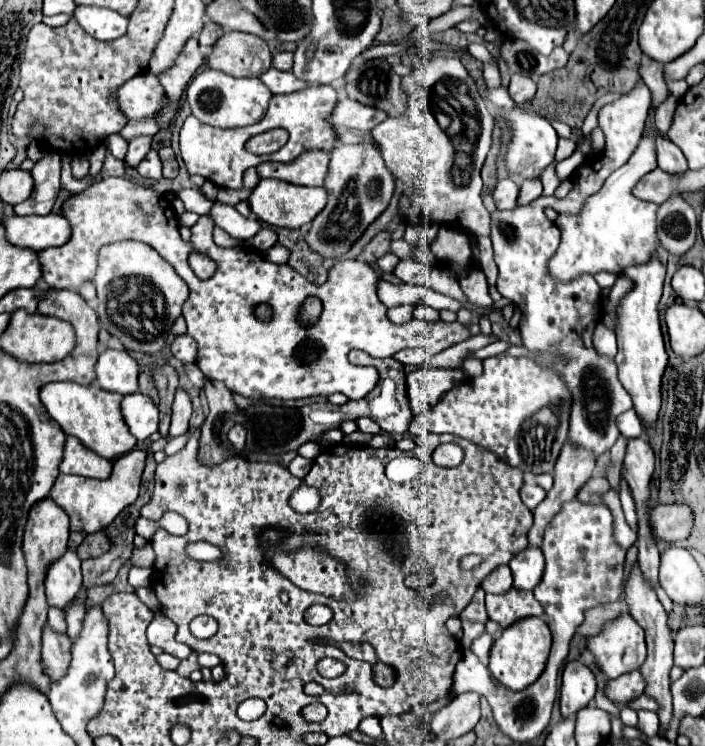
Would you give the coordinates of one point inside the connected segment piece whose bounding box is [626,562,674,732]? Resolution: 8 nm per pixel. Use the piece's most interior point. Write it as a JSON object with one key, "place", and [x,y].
{"place":[645,608]}

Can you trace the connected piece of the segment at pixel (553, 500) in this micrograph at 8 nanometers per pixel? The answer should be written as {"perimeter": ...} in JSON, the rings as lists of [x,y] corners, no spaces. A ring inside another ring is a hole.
{"perimeter":[[[570,442],[564,444],[560,458],[554,468],[554,486],[548,492],[546,500],[534,510],[534,524],[528,532],[528,542],[540,546],[544,528],[550,524],[554,514],[560,512],[566,500],[574,500],[578,490],[586,484],[586,480],[594,472],[596,460],[590,460],[586,452],[578,452],[578,448],[570,448]]]}

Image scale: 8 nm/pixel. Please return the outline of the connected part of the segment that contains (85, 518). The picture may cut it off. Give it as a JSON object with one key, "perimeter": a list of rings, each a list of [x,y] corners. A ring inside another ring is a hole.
{"perimeter":[[[134,448],[114,462],[112,476],[106,480],[60,474],[50,490],[50,498],[68,514],[70,532],[94,534],[98,530],[104,530],[126,506],[130,506],[138,498],[144,462],[146,462],[146,452],[140,448]]]}

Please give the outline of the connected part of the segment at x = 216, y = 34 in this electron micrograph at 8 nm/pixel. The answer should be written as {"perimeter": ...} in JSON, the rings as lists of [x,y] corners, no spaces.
{"perimeter":[[[206,22],[204,28],[202,28],[202,32],[200,32],[200,36],[198,36],[200,46],[212,46],[222,34],[224,34],[222,32],[222,26],[218,26],[214,22]]]}

